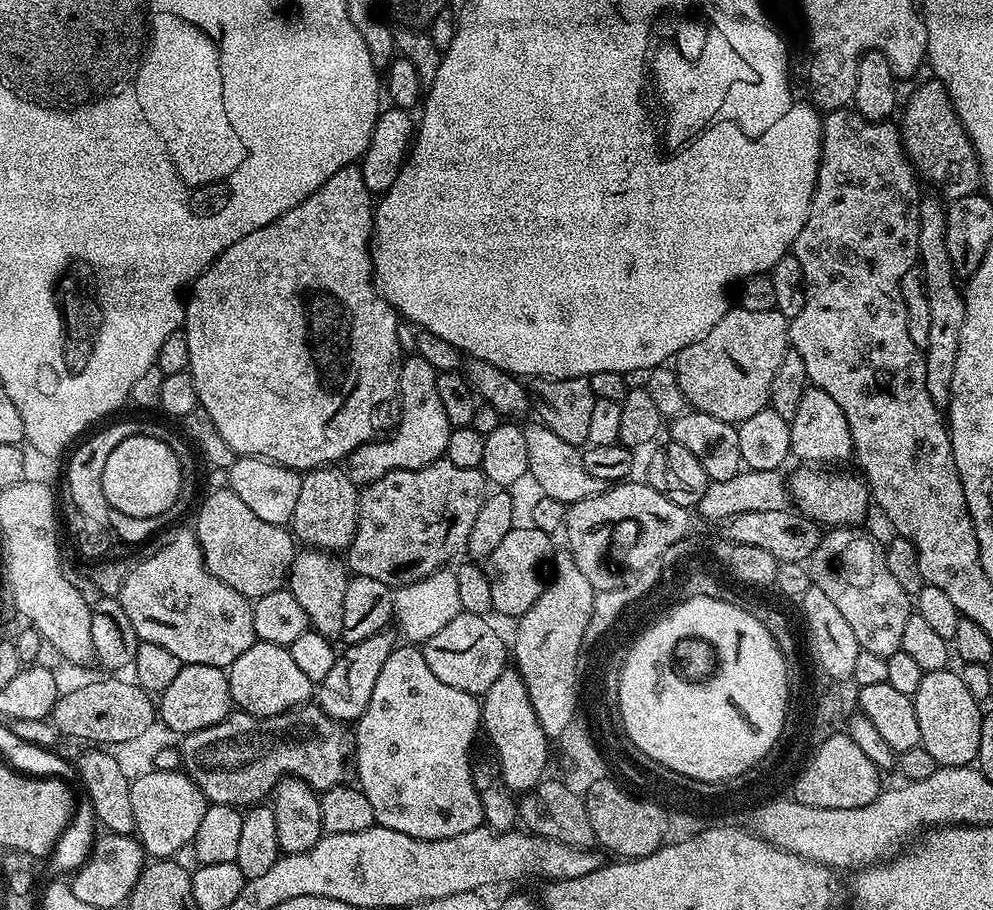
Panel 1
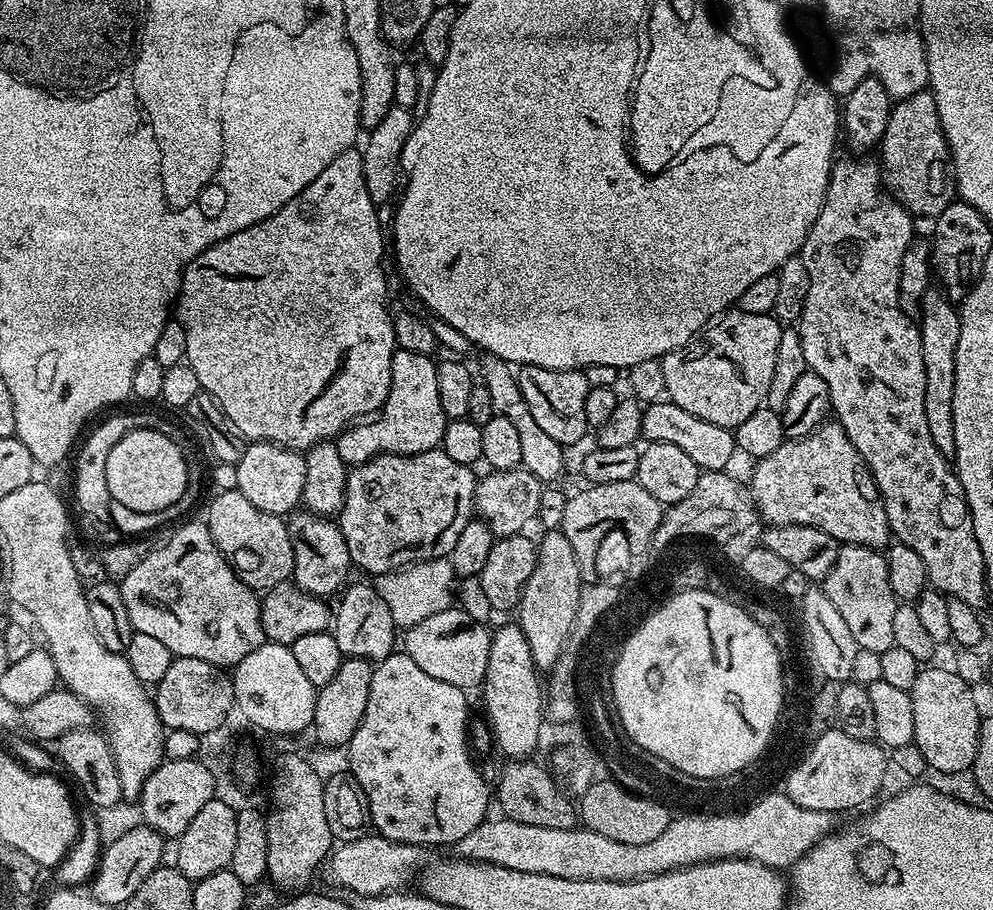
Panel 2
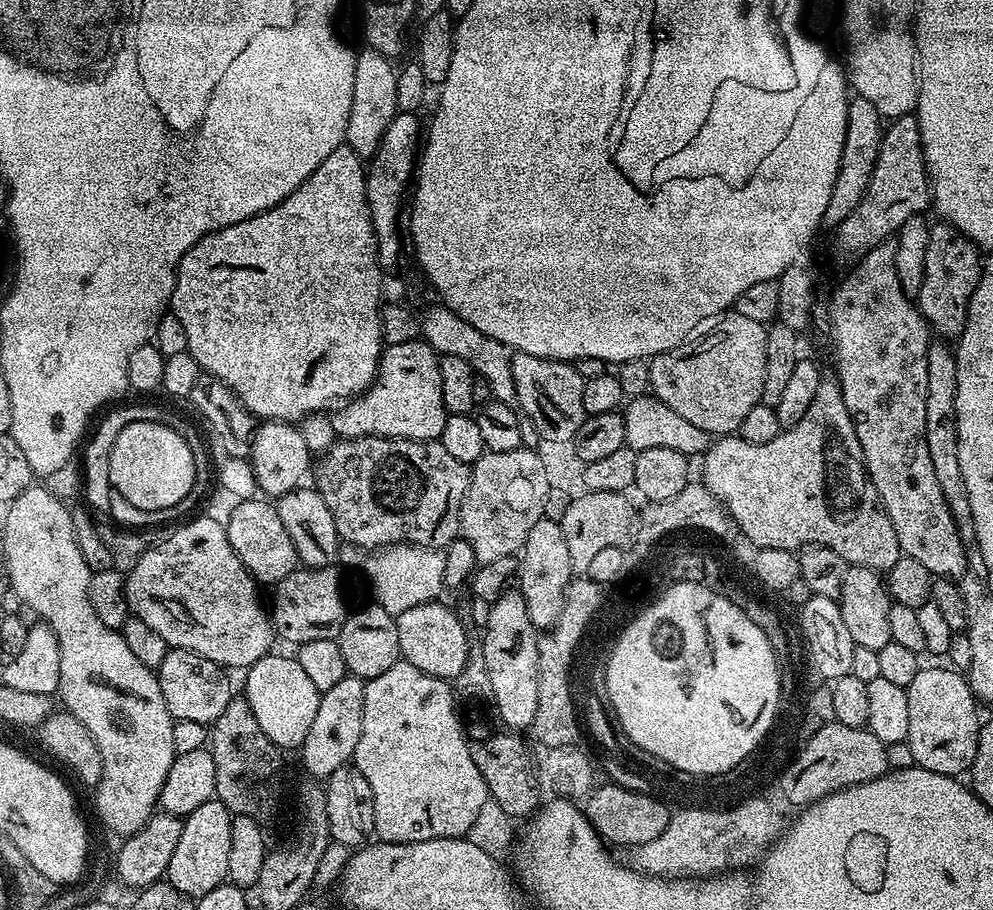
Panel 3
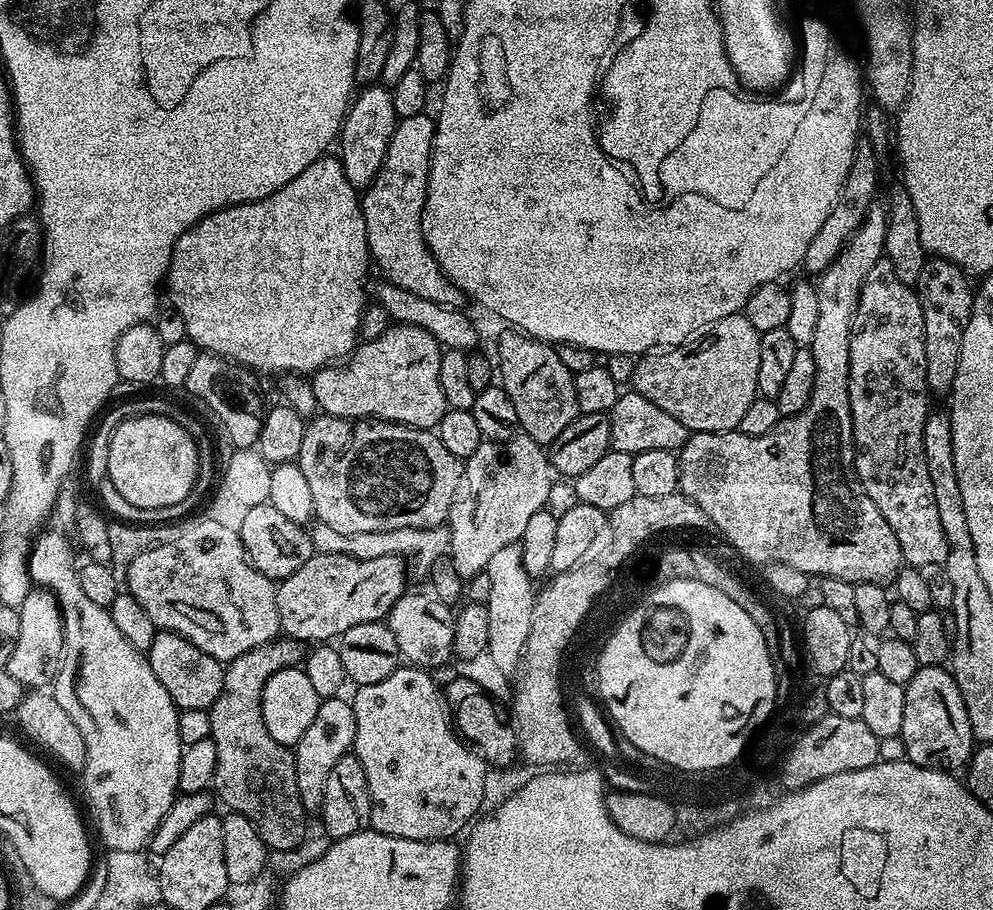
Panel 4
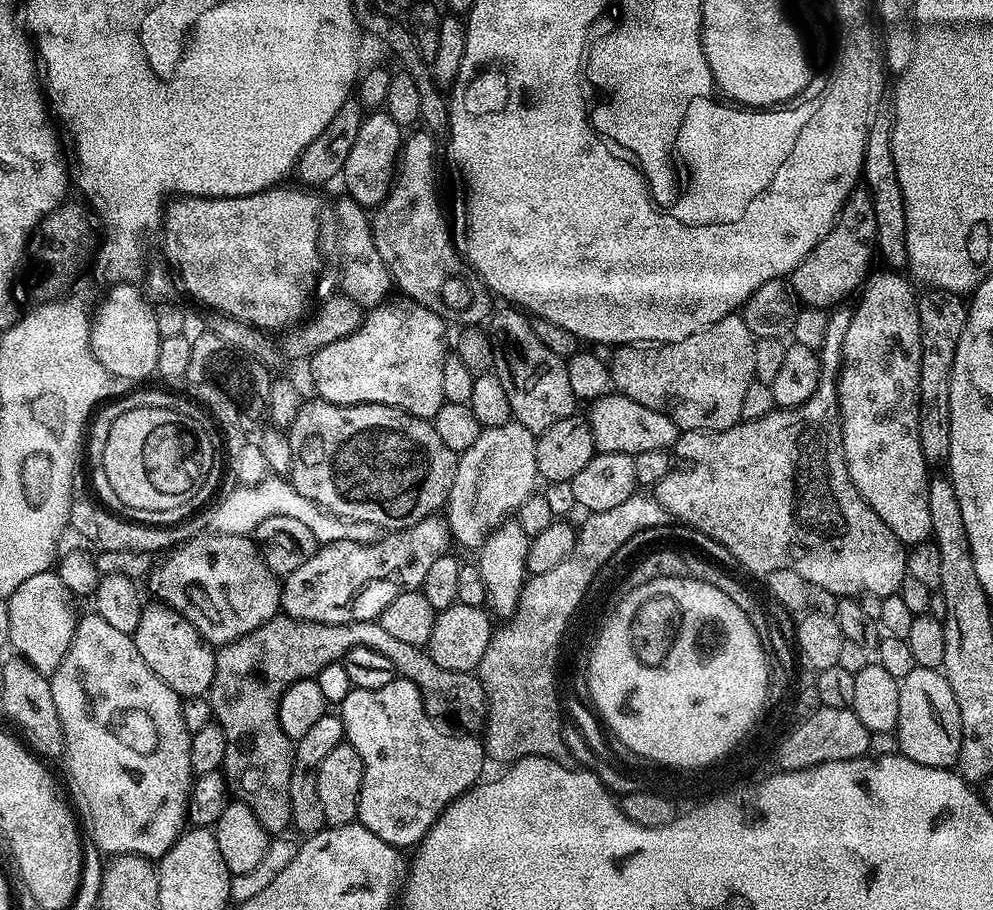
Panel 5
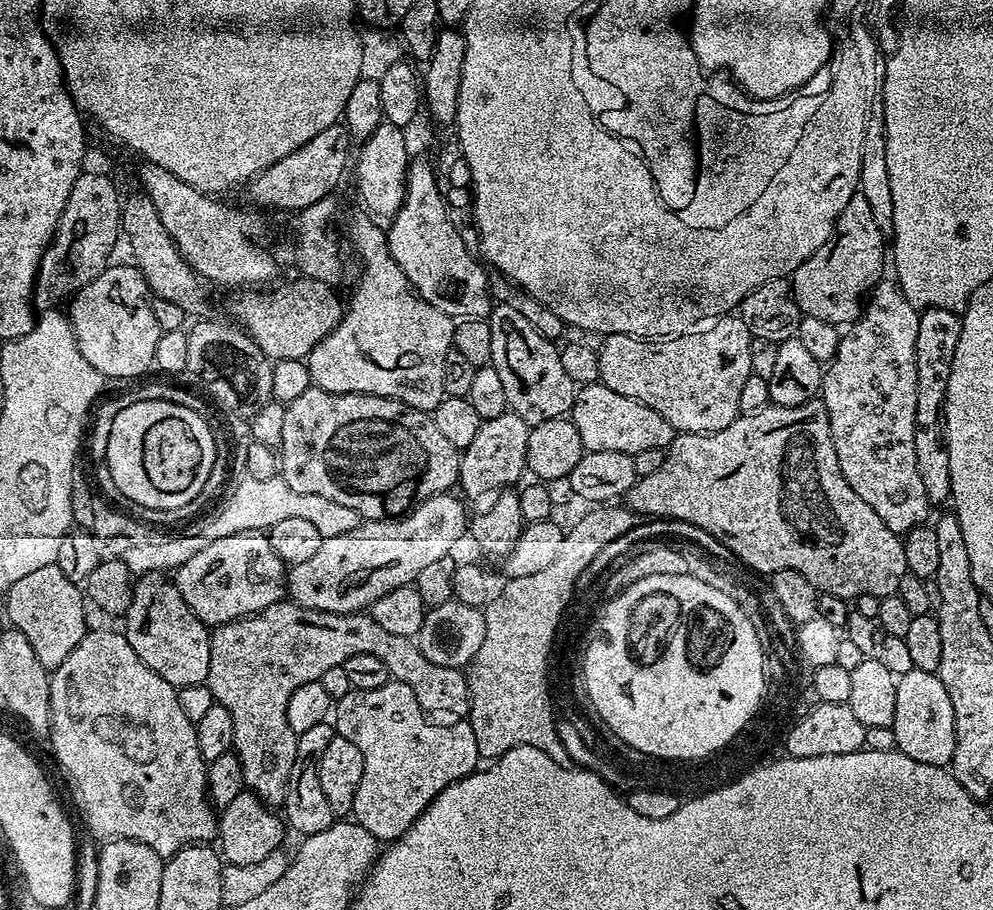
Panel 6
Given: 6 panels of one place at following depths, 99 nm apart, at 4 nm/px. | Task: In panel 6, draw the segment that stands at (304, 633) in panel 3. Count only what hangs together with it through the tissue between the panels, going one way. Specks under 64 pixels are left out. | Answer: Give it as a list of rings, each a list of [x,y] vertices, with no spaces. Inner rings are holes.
[[[452,494],[442,496],[431,496],[429,500],[421,500],[413,507],[412,511],[399,517],[389,518],[386,520],[364,520],[354,530],[350,530],[350,534],[338,534],[338,538],[324,538],[322,546],[318,546],[318,550],[307,562],[298,562],[291,565],[286,572],[286,592],[292,601],[298,606],[306,606],[310,610],[322,610],[323,612],[333,612],[334,614],[342,614],[345,616],[348,612],[363,613],[365,610],[371,609],[373,602],[378,598],[382,598],[382,594],[386,594],[395,588],[409,587],[417,578],[418,574],[422,574],[422,569],[427,565],[433,564],[438,558],[449,555],[453,551],[452,547],[466,536],[466,516],[464,520],[464,508],[458,501],[452,497]]]

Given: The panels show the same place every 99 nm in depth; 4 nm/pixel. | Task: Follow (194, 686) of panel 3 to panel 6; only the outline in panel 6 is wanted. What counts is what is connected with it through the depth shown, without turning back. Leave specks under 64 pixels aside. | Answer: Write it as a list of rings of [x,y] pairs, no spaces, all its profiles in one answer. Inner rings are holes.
[[[152,572],[148,576],[141,576],[132,585],[132,597],[130,598],[130,606],[122,617],[123,634],[130,642],[130,646],[134,646],[134,654],[138,654],[138,658],[142,658],[142,662],[146,662],[146,666],[150,666],[150,670],[154,670],[154,674],[158,674],[162,678],[166,678],[166,682],[170,682],[172,687],[179,690],[186,686],[198,686],[205,683],[210,670],[210,632],[205,624],[200,621],[190,610],[190,606],[182,598],[182,594],[176,589],[175,583],[167,575],[160,572]]]

